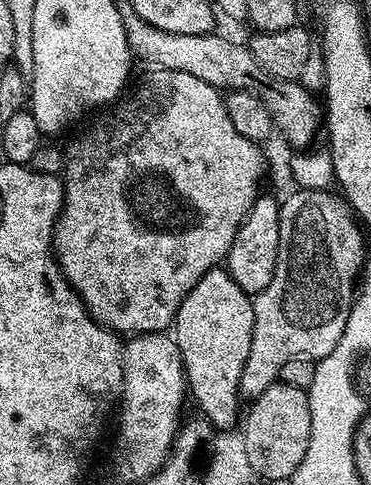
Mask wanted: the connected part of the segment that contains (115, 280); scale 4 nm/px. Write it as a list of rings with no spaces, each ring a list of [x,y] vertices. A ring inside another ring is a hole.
[[[155,68],[150,71],[146,82],[139,89],[132,89],[113,106],[114,121],[104,122],[95,131],[94,137],[87,139],[86,145],[80,146],[71,157],[69,154],[64,165],[62,214],[54,224],[54,255],[58,258],[58,265],[66,276],[67,283],[78,292],[78,297],[86,305],[91,319],[119,335],[161,333],[173,326],[180,303],[188,295],[188,291],[192,291],[192,287],[196,287],[196,283],[200,283],[200,279],[204,279],[208,271],[219,268],[225,262],[232,247],[232,239],[236,239],[236,231],[248,215],[254,198],[259,196],[258,184],[261,183],[262,172],[266,169],[266,161],[258,150],[261,149],[259,142],[244,139],[244,135],[240,135],[236,127],[232,127],[223,94],[204,83],[204,79],[188,75],[188,71]],[[169,117],[170,125],[162,125],[162,121]]]

